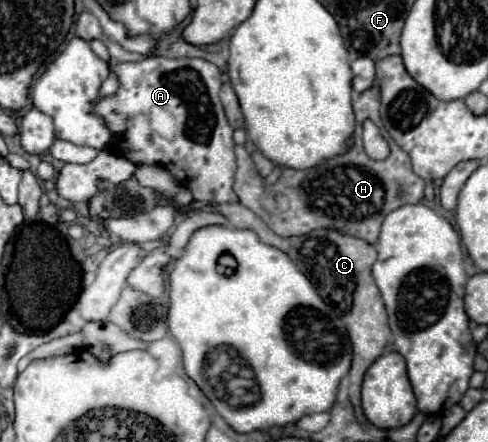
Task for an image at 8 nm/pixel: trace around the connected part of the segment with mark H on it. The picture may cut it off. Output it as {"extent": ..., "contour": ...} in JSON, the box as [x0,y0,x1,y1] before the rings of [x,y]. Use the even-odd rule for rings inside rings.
{"extent":[234,87,426,245],"contour":[[[370,87],[364,93],[358,93],[354,97],[354,113],[356,113],[356,135],[354,145],[348,153],[328,159],[326,163],[296,171],[296,169],[282,169],[278,183],[264,187],[262,177],[254,169],[252,157],[244,149],[244,145],[236,145],[236,177],[234,177],[234,193],[238,195],[238,201],[252,209],[276,235],[280,237],[298,237],[308,235],[314,229],[336,229],[344,235],[360,237],[370,245],[376,245],[380,225],[384,217],[408,203],[420,203],[424,199],[424,187],[426,181],[412,173],[410,157],[404,153],[392,137],[386,133],[382,121],[380,121],[380,91],[378,87]],[[364,119],[372,119],[382,135],[390,143],[390,155],[384,161],[374,161],[364,153],[362,147],[362,123]]]}

